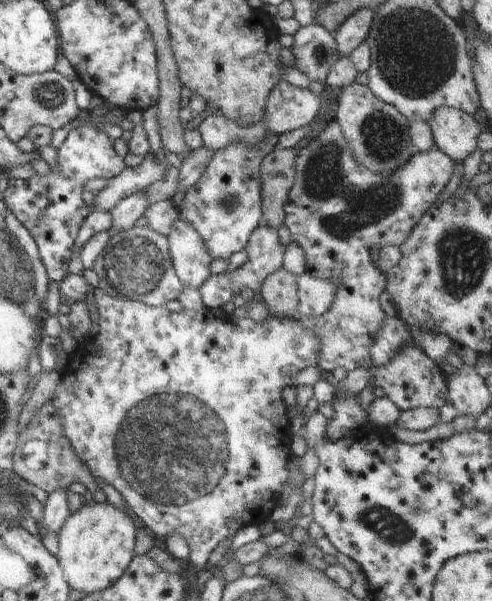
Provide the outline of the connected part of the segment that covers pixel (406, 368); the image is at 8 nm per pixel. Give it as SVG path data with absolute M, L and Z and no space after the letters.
M407 345L386 366L372 366L374 388L380 386L385 395L401 410L415 409L418 407L446 406L446 394L448 390L448 378L424 351L418 346Z

